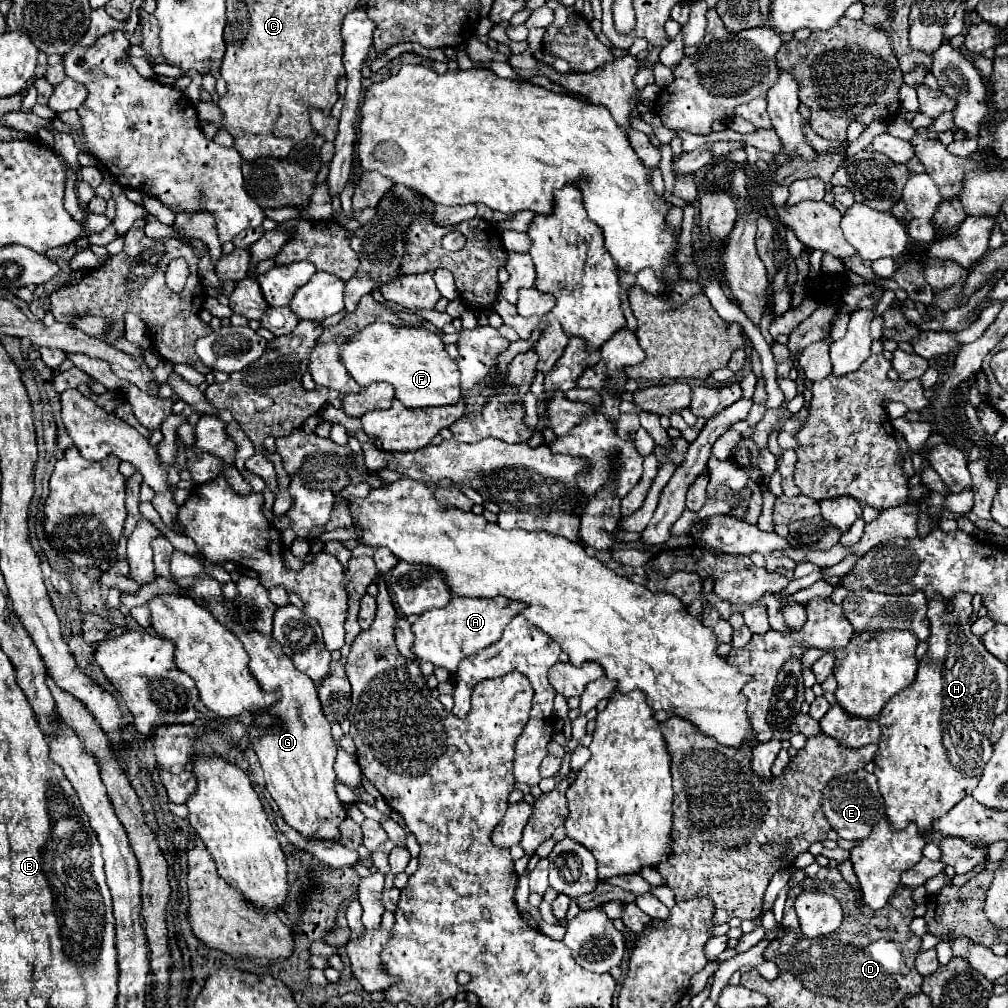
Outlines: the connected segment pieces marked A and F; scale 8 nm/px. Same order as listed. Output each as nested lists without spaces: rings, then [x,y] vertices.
[[[453,597],[447,607],[431,609],[413,623],[411,631],[415,635],[411,653],[417,661],[429,661],[435,667],[443,667],[453,673],[465,657],[477,655],[479,651],[491,647],[495,641],[501,639],[505,625],[523,609],[523,603],[511,603],[509,599],[495,597],[495,599],[467,599],[467,597]]]
[[[371,323],[353,337],[345,337],[339,343],[339,355],[351,377],[361,387],[375,381],[387,381],[395,387],[395,395],[405,407],[451,405],[461,397],[459,371],[455,361],[449,359],[441,339],[423,327]]]

